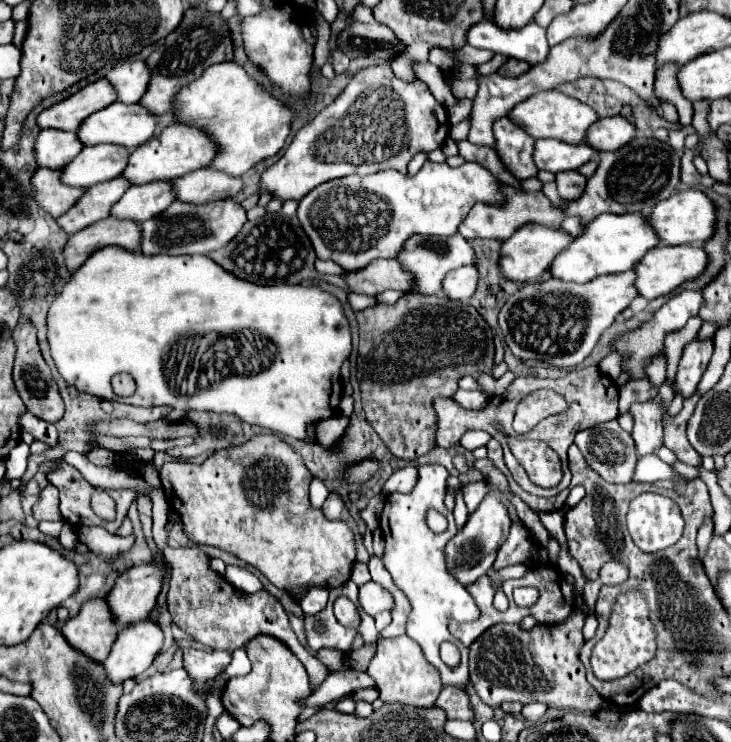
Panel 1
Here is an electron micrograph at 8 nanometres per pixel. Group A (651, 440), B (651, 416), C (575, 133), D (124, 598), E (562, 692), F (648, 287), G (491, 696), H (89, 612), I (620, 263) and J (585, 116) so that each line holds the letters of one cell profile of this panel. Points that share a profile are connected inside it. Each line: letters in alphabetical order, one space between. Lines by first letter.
A B
C J
D
E G
F
H
I

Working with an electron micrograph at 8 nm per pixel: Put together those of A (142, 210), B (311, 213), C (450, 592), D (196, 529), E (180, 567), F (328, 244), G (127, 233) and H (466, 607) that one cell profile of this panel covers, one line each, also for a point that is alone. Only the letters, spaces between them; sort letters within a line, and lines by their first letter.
A
B F
C H
D
E
G

